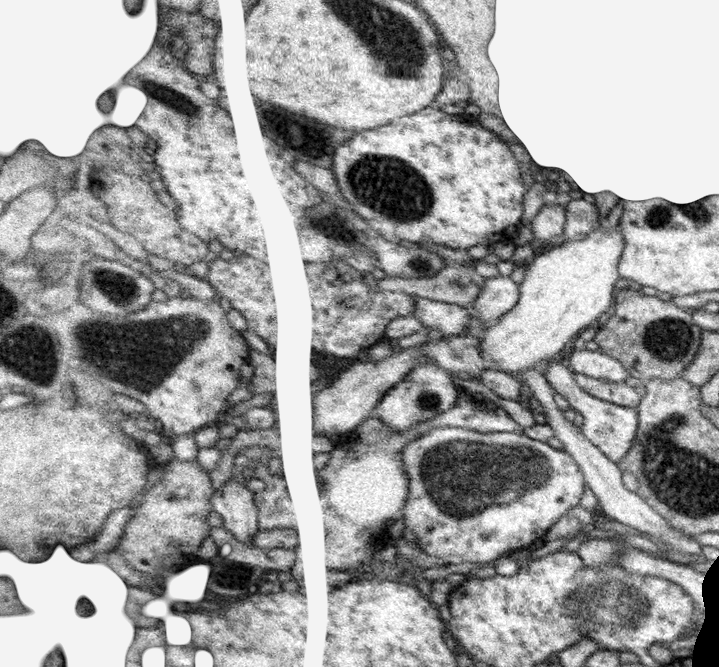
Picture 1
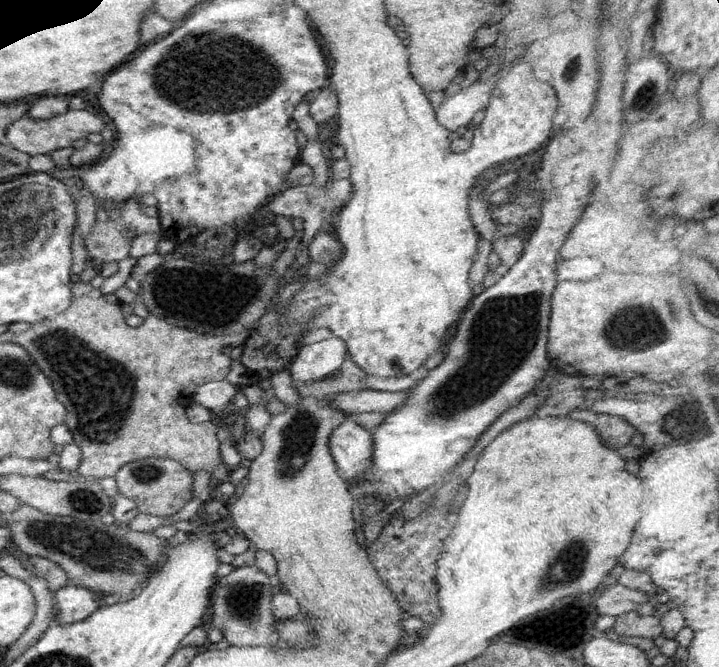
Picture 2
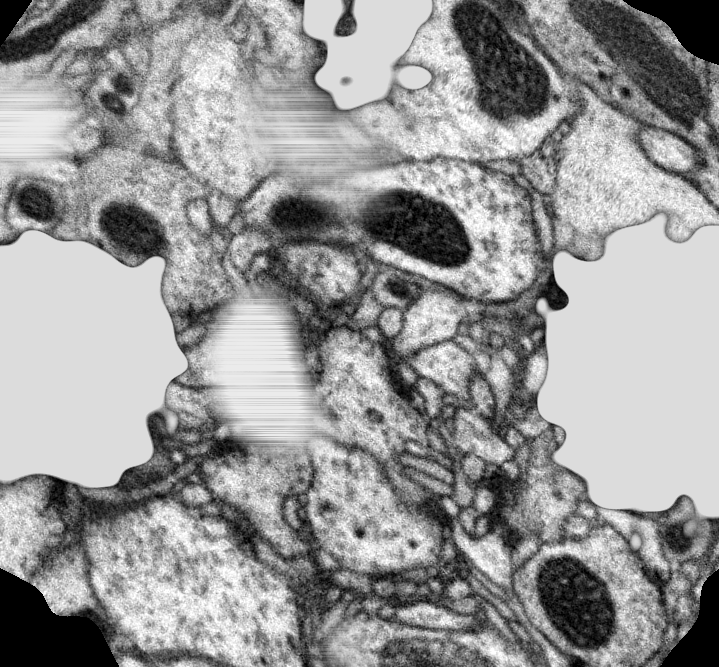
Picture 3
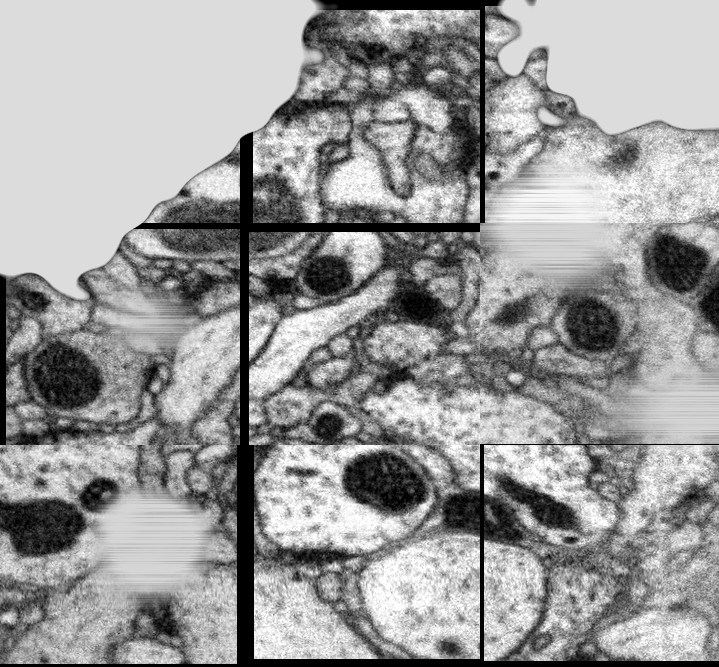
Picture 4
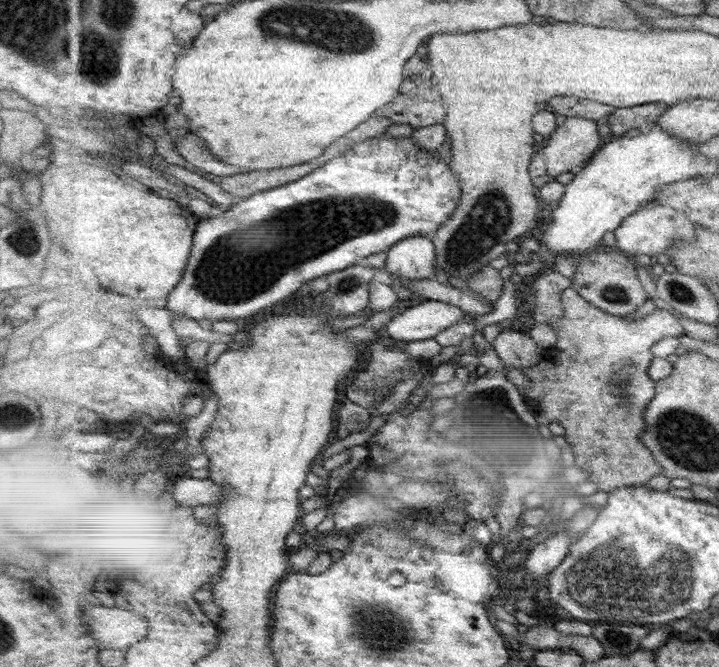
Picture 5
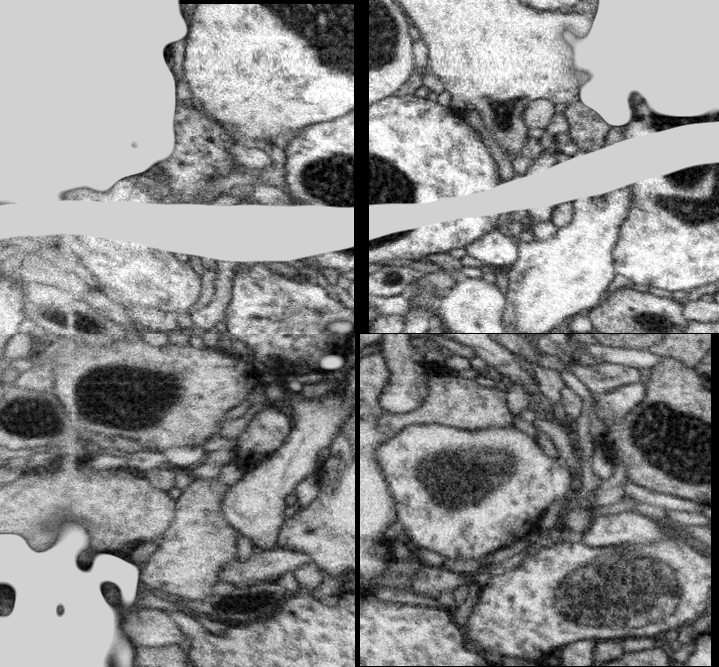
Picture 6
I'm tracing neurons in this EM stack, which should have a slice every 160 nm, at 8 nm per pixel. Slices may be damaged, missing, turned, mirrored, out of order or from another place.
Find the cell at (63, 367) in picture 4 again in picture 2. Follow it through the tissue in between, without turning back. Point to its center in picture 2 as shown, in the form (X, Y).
(158, 486)

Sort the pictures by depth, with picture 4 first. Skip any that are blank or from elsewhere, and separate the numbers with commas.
4, 1, 6, 3, 5, 2

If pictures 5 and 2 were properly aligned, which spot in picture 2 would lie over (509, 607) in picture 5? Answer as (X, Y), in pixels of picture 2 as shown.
(110, 147)

